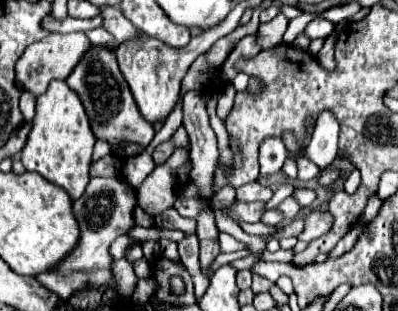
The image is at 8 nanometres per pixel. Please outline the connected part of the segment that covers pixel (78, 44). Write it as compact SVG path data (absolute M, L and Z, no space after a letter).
M52 33L46 39L30 45L24 51L22 59L16 65L16 79L22 89L32 91L34 95L42 95L48 89L52 79L66 79L90 47L92 47L92 43L84 33L68 33L68 35Z

